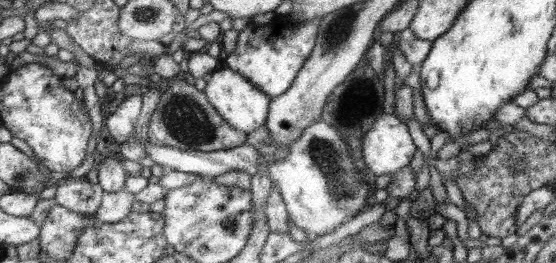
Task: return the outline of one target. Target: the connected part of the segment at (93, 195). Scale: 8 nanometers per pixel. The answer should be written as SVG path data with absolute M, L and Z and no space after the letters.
M68 177L55 184L55 200L60 206L84 216L97 212L104 192L98 183L93 184L93 179Z

